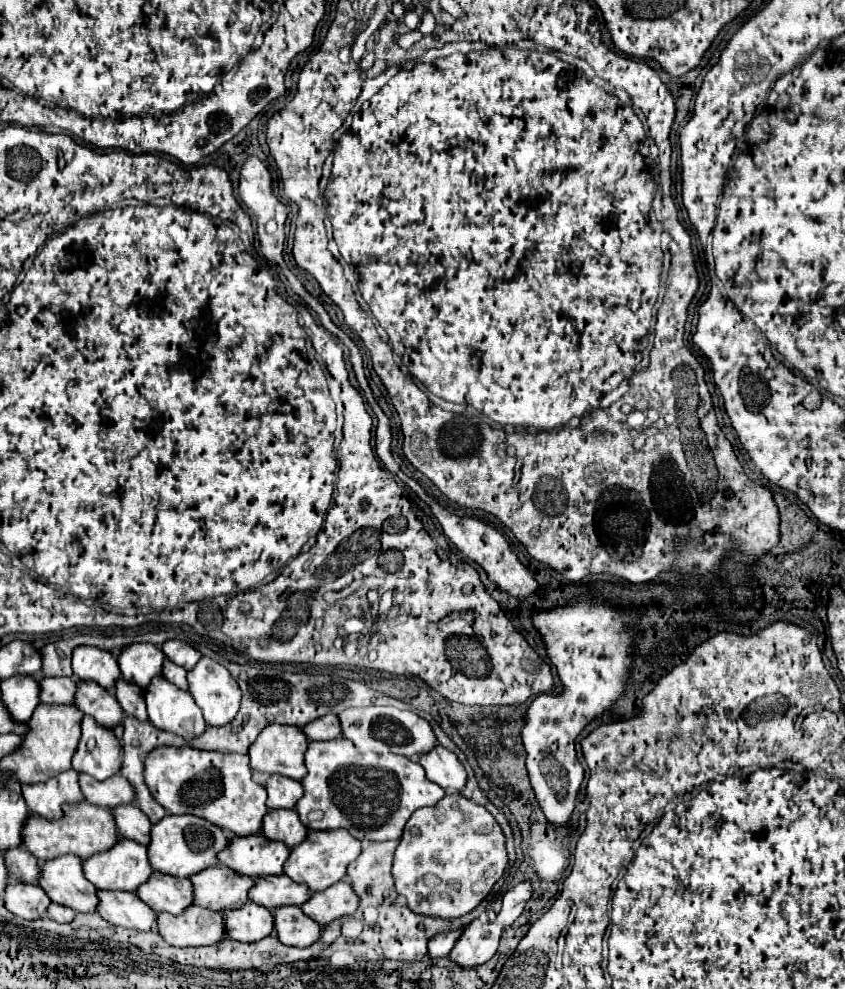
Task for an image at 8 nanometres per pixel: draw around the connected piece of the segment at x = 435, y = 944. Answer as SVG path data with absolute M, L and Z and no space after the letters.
M450 931L450 933L436 935L436 937L430 939L430 943L428 943L428 957L430 957L430 959L446 957L446 955L452 951L452 947L454 947L454 943L456 943L458 937L460 937L460 931Z

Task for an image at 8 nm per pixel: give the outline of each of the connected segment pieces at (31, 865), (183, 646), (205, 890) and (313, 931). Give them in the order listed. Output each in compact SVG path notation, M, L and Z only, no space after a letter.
M10 849L6 855L6 869L10 881L20 881L20 883L38 883L38 877L42 875L42 867L38 865L38 859L28 851L28 849Z
M166 641L166 643L162 645L162 651L164 651L164 655L166 655L172 663L184 667L186 671L194 669L194 665L202 659L202 653L196 651L194 647L190 647L188 643L184 643L184 641Z
M226 867L204 869L190 877L190 881L194 883L194 905L216 913L246 905L250 901L248 891L254 885L254 879L238 875Z
M300 907L276 909L274 929L284 945L292 945L298 949L314 945L322 935L322 927L306 917Z

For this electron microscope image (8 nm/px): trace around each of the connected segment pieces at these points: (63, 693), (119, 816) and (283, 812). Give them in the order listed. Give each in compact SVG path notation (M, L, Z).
M44 677L40 679L40 701L48 705L74 705L78 683L72 677Z
M120 805L120 807L114 807L112 813L114 813L116 825L118 825L118 833L122 837L138 841L140 845L148 847L152 823L138 809L138 805Z
M272 809L266 813L262 833L272 841L282 841L288 847L296 847L308 837L308 829L302 825L294 809Z

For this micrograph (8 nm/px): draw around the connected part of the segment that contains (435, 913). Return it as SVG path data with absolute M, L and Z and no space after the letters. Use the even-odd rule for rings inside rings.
M460 793L444 795L434 807L418 809L396 847L392 877L410 911L426 917L458 919L474 911L508 867L506 835L496 819Z

